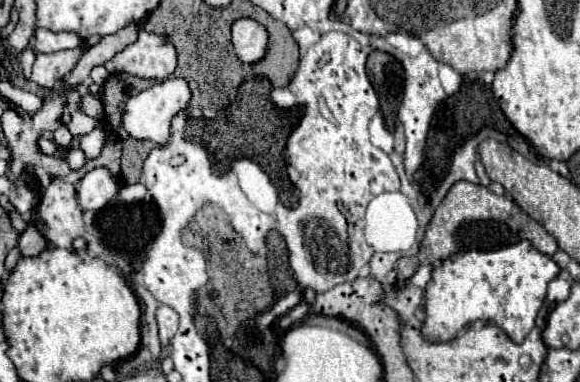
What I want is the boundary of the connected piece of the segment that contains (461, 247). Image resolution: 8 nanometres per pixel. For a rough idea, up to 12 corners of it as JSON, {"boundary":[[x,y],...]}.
{"boundary":[[459,181],[427,225],[427,263],[557,241],[513,199]]}

